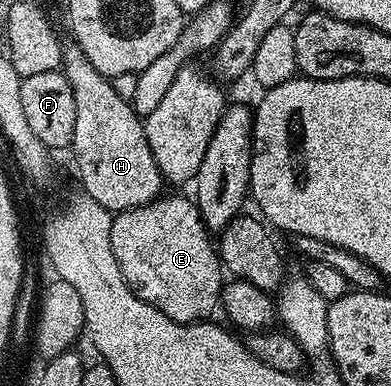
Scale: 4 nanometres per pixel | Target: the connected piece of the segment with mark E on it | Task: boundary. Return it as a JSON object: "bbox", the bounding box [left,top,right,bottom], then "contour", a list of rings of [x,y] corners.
{"bbox":[110,194,224,324],"contour":[[[163,194],[158,199],[148,202],[139,208],[130,208],[127,212],[119,212],[112,219],[110,241],[112,254],[120,266],[120,274],[128,282],[128,286],[144,302],[156,306],[160,314],[172,318],[181,324],[197,324],[205,321],[220,304],[224,287],[224,269],[218,258],[218,249],[206,223],[202,221],[202,212],[197,203],[189,195],[169,196]]]}

